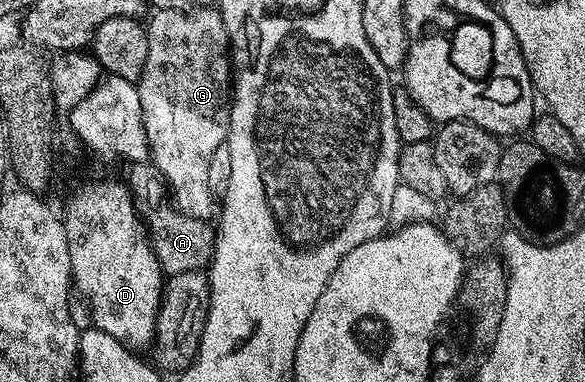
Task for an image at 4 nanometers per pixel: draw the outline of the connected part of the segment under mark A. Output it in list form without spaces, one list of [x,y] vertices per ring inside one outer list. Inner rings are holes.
[[[147,159],[138,160],[127,165],[126,183],[140,219],[148,230],[148,239],[158,258],[160,268],[168,276],[177,276],[183,272],[195,272],[203,269],[211,261],[212,250],[216,247],[216,234],[213,225],[206,220],[187,216],[175,203],[170,202],[167,184],[155,164]]]

